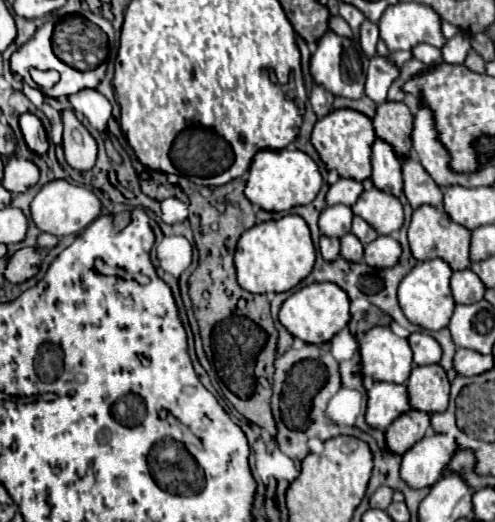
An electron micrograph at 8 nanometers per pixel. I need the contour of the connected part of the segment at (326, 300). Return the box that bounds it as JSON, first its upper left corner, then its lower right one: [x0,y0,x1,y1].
[278,282,350,344]

